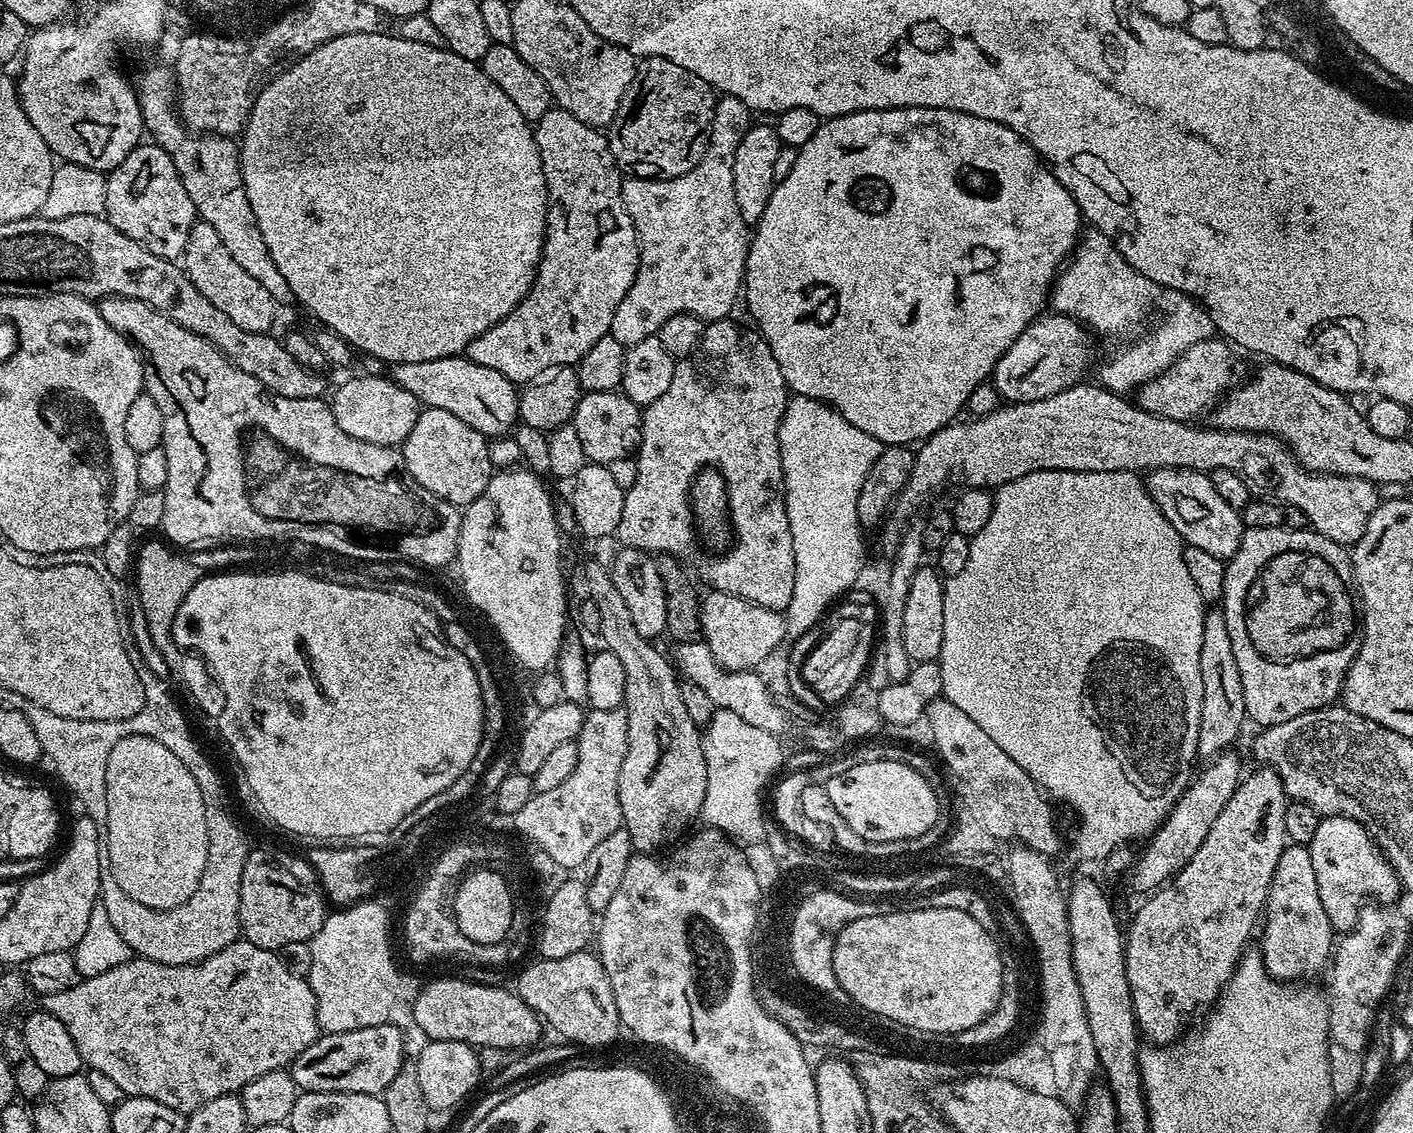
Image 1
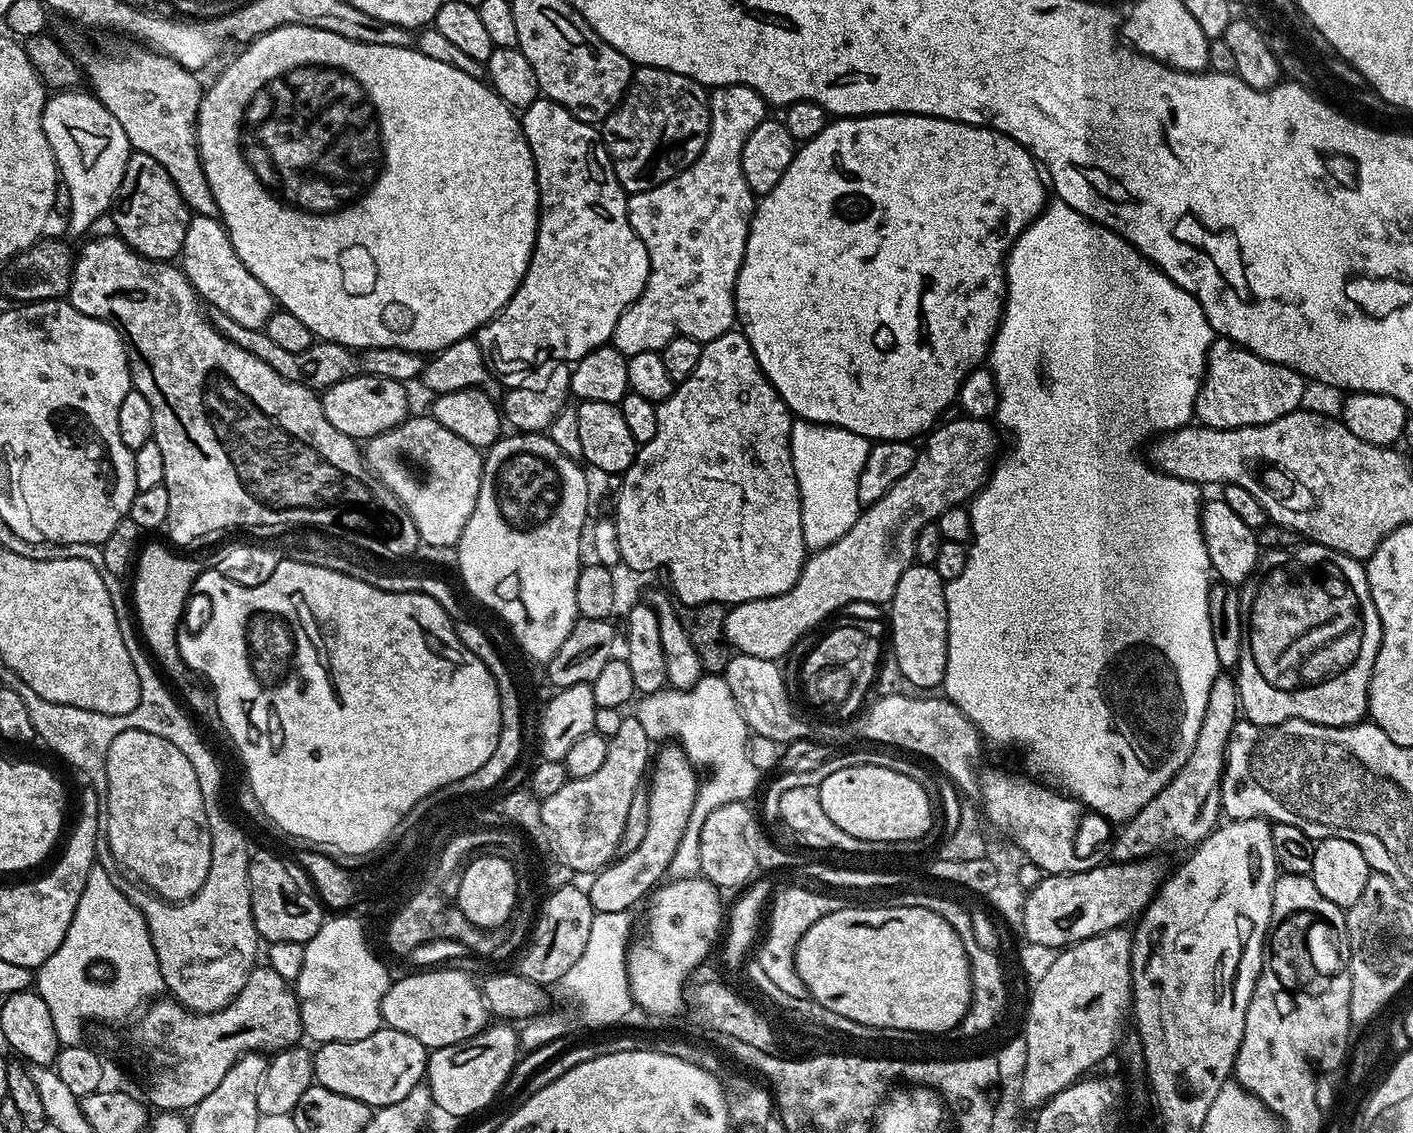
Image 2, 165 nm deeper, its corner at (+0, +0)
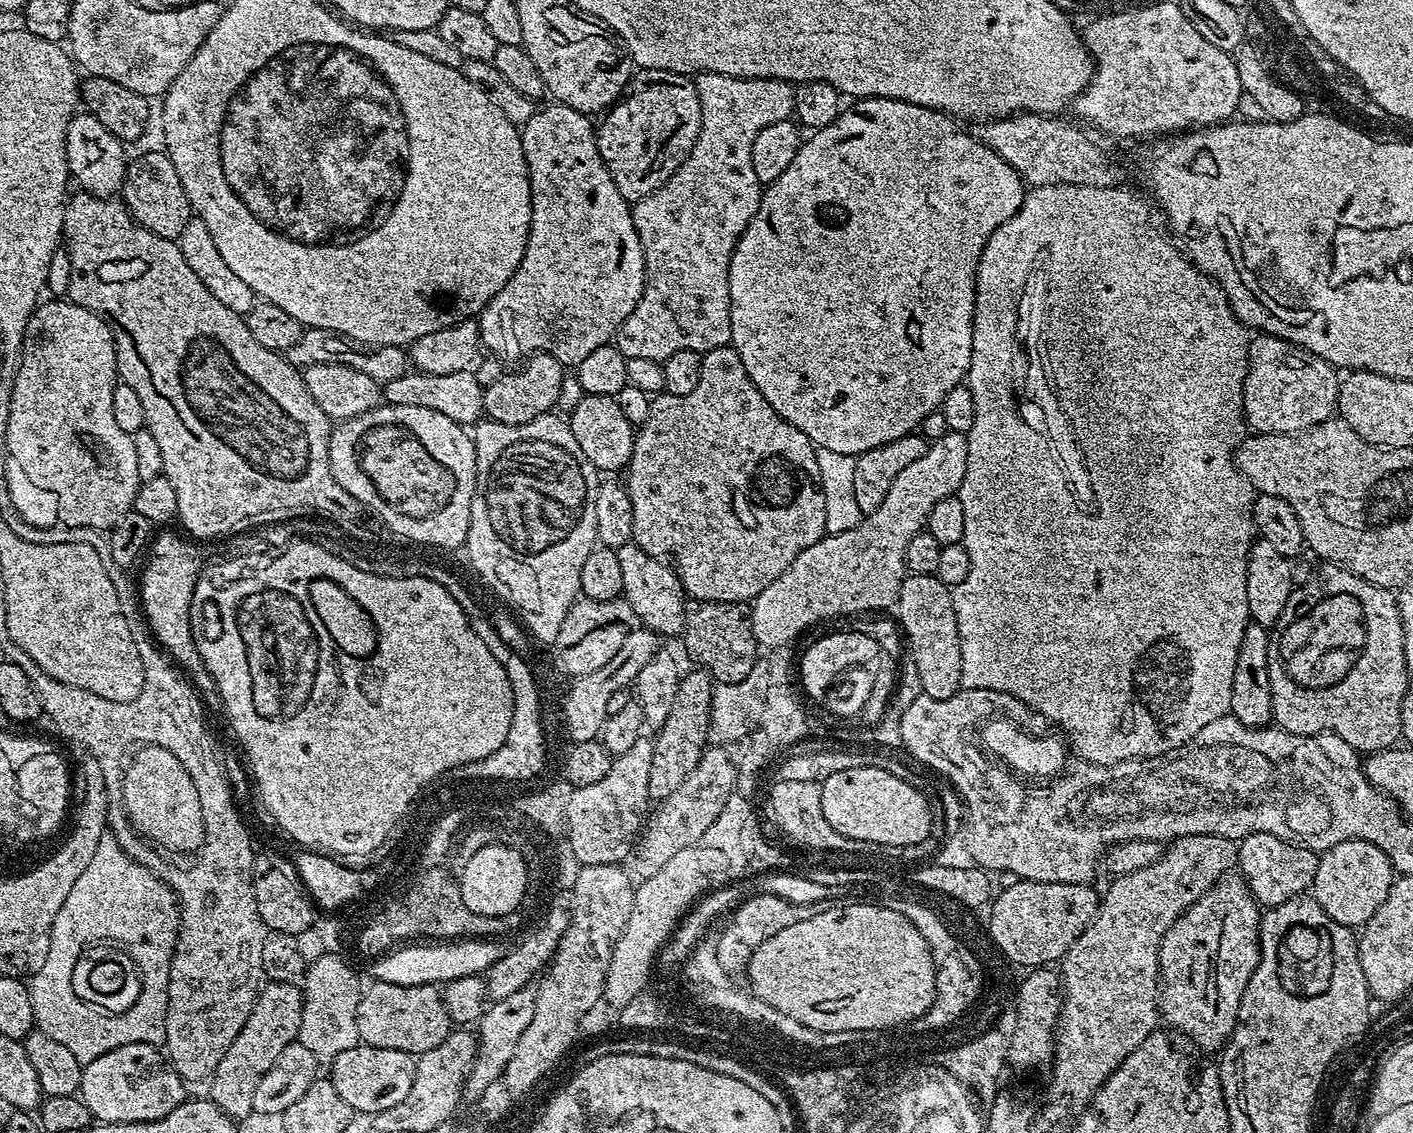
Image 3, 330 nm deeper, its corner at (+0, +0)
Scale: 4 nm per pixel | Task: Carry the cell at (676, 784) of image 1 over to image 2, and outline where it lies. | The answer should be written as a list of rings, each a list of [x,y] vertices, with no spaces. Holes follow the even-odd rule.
[[[676,744],[661,750],[657,762],[655,759],[653,774],[652,788],[648,790],[649,816],[646,835],[642,838],[642,844],[639,848],[625,853],[620,858],[622,859],[621,862],[618,860],[609,864],[591,879],[593,882],[591,886],[588,886],[587,893],[595,913],[631,911],[631,907],[638,903],[645,896],[646,892],[649,891],[648,893],[651,893],[663,881],[662,876],[664,874],[666,876],[669,873],[670,864],[674,858],[674,854],[676,854],[676,850],[678,850],[678,846],[681,844],[686,826],[689,825],[690,814],[693,813],[696,792],[699,788],[698,774],[689,762],[684,749]]]

